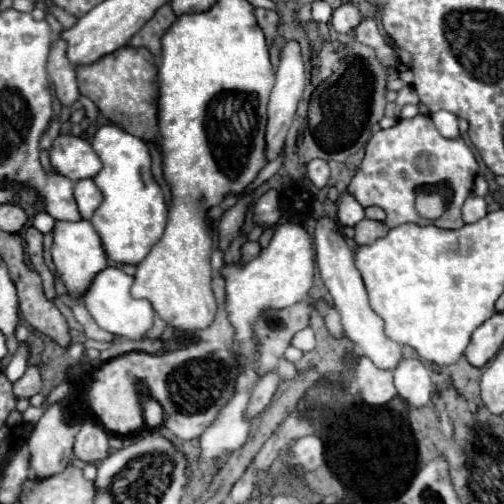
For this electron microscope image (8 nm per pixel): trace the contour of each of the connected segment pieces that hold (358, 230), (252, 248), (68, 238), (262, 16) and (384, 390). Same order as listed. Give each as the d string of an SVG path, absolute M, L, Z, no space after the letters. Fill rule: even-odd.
M363 218L361 222L355 224L355 242L357 242L359 246L363 246L363 244L373 244L377 238L385 236L387 232L389 232L389 228L387 228L383 222Z
M245 242L245 244L241 246L241 262L247 262L247 260L255 258L259 252L261 252L259 242Z
M57 220L55 228L53 228L51 254L53 254L53 262L57 266L57 274L63 278L63 282L73 298L83 294L89 288L93 276L107 266L101 238L97 236L97 230L91 226L89 220L77 220L77 222Z
M255 8L255 16L257 16L257 22L259 22L261 30L267 36L267 42L271 44L273 42L273 36L275 36L275 30L277 30L277 24L279 24L279 14L275 10Z
M357 356L351 386L371 406L381 406L397 396L397 390L393 388L393 372L377 368L367 356Z

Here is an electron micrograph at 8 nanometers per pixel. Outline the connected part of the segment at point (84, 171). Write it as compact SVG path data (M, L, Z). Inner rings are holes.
M59 134L53 140L49 148L49 160L53 170L69 180L93 178L101 170L101 160L97 160L91 144L73 134Z

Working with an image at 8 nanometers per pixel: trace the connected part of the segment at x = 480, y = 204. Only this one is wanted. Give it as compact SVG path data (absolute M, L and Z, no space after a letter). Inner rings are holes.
M471 194L465 204L463 204L463 220L469 224L469 222L477 222L481 220L483 216L487 214L487 204L481 196L475 196Z

